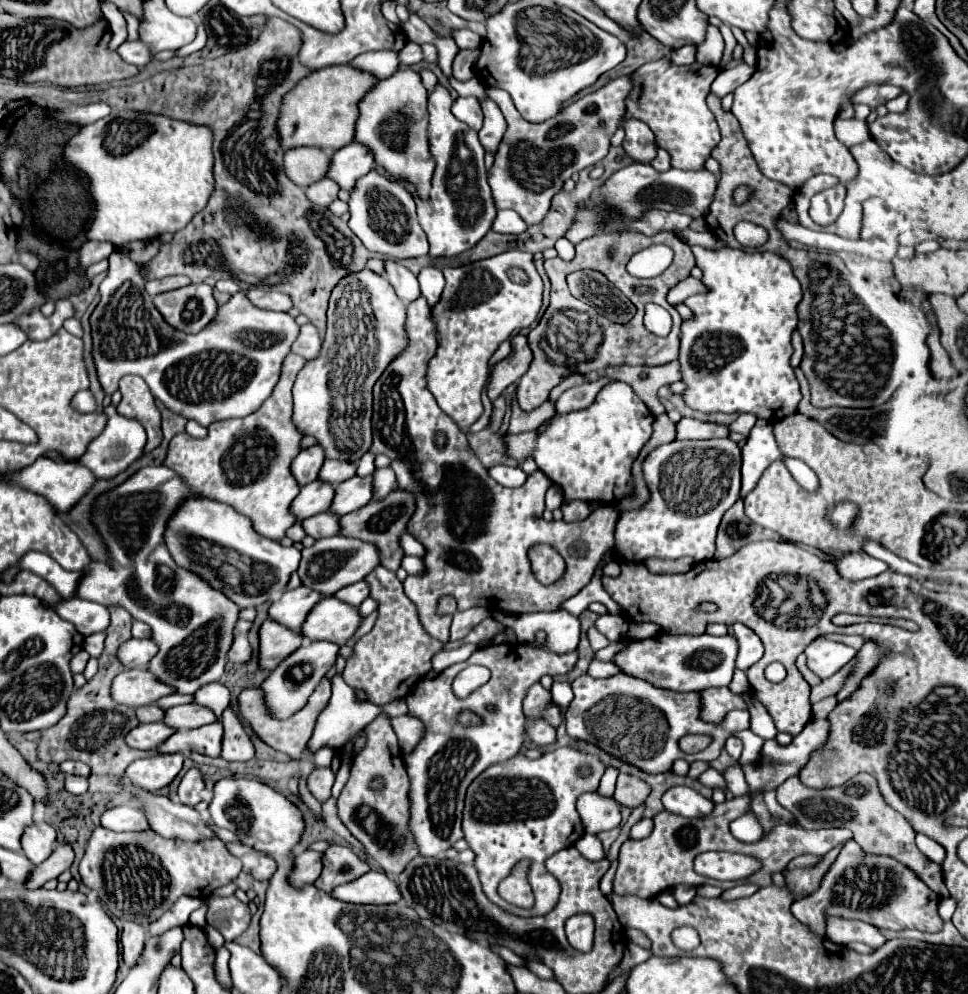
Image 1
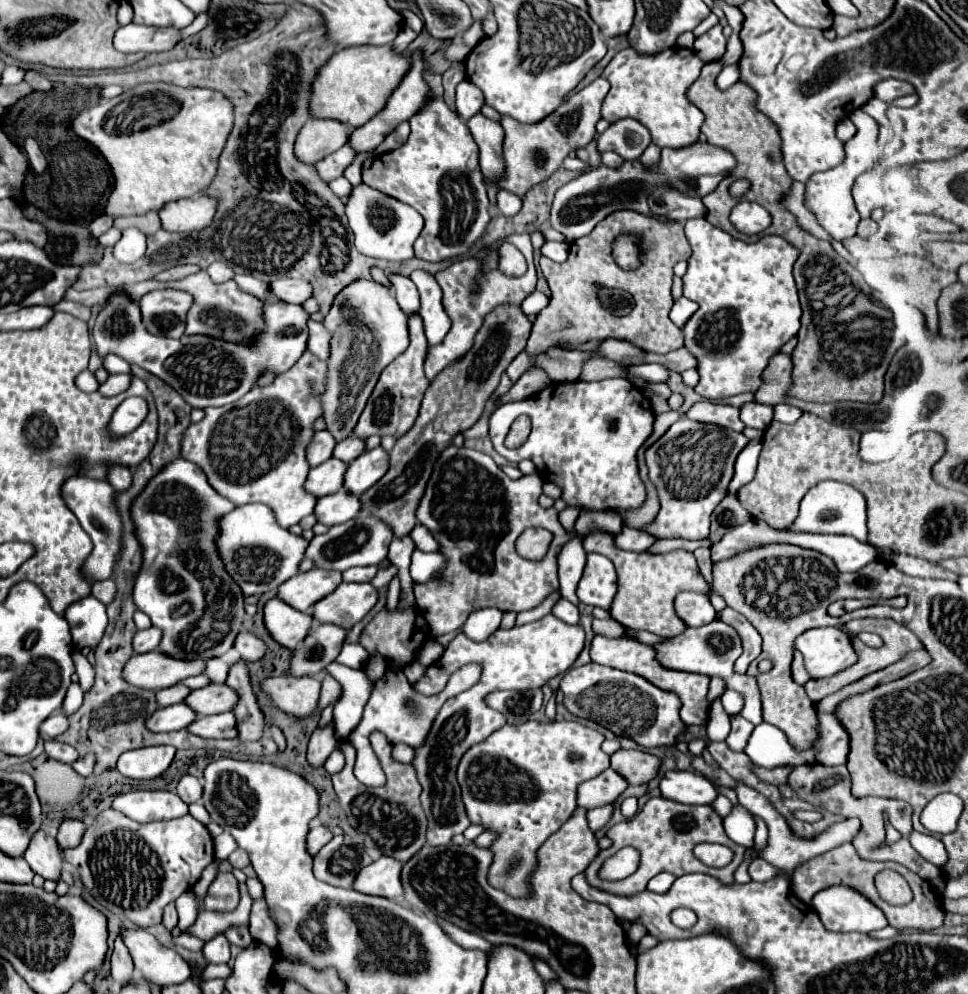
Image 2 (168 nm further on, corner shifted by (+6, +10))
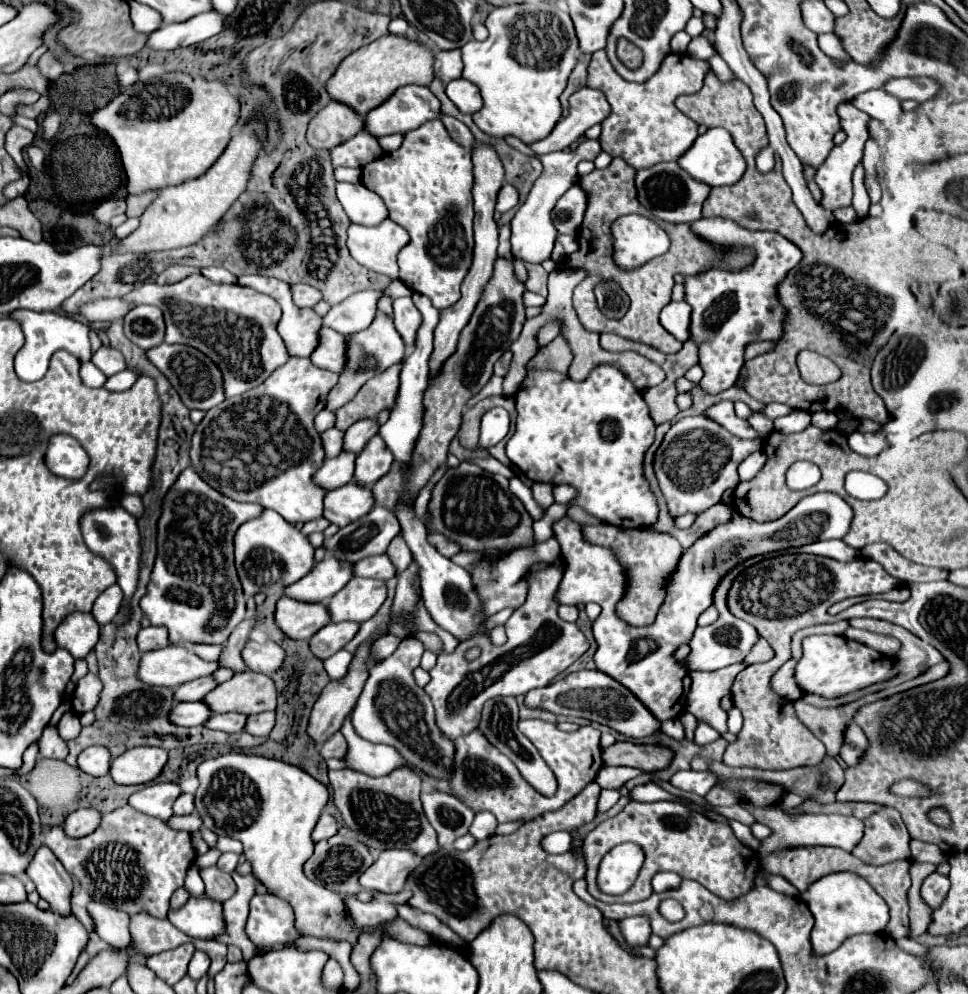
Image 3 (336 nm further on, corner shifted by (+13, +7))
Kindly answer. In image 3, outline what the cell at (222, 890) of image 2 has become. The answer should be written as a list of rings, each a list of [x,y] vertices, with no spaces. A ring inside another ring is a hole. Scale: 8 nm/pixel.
[[[206,867],[200,873],[202,881],[206,883],[206,893],[208,897],[216,899],[216,901],[228,901],[232,897],[232,893],[236,891],[236,885],[232,881],[232,877],[224,871],[220,871],[218,867]]]

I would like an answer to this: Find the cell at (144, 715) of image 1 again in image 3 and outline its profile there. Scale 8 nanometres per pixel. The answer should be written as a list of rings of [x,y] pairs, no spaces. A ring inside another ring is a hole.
[[[212,675],[210,677],[200,677],[200,679],[194,679],[194,681],[188,681],[188,683],[180,685],[174,691],[174,699],[176,701],[202,701],[216,685],[218,683]]]

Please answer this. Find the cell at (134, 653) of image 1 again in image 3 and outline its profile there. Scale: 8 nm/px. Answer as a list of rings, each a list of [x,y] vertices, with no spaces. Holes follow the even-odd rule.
[[[146,627],[146,629],[140,629],[138,633],[138,647],[142,653],[146,651],[154,651],[154,649],[162,649],[170,645],[168,641],[168,629],[166,627]]]

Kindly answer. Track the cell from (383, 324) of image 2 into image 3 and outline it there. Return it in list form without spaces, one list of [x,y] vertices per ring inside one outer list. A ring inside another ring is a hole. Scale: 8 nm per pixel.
[[[378,313],[376,319],[372,321],[372,325],[356,335],[352,335],[348,339],[348,367],[346,371],[340,375],[340,381],[336,383],[336,387],[328,393],[328,399],[326,399],[326,407],[330,411],[336,411],[340,409],[344,403],[348,403],[356,391],[374,375],[386,371],[388,367],[392,365],[398,365],[404,361],[404,341],[400,339],[394,323],[392,323],[392,317],[384,315],[384,313]]]

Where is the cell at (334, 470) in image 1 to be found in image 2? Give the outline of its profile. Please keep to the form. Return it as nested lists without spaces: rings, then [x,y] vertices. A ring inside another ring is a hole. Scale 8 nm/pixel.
[[[349,436],[341,442],[337,442],[335,446],[335,452],[333,452],[333,458],[337,460],[343,460],[345,464],[349,464],[351,460],[355,460],[365,448],[365,442],[361,438],[355,438],[355,436]]]

